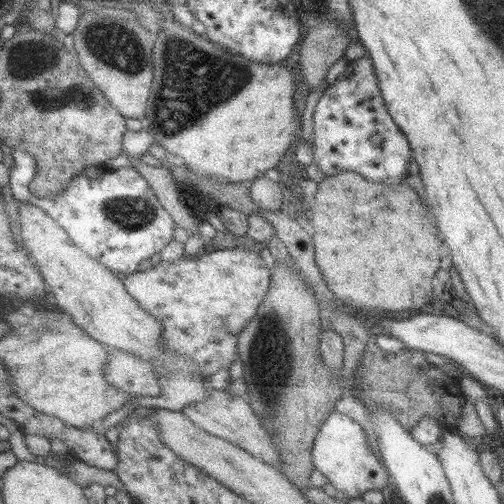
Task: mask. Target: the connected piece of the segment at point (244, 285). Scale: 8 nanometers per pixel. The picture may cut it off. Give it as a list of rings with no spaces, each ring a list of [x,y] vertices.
[[[226,248],[194,257],[182,257],[174,264],[162,261],[150,270],[140,270],[132,275],[122,276],[123,285],[139,302],[140,308],[162,323],[161,340],[169,352],[191,358],[197,368],[212,377],[222,370],[229,369],[239,358],[238,339],[242,329],[254,317],[260,302],[270,290],[271,270],[259,254],[259,248]]]

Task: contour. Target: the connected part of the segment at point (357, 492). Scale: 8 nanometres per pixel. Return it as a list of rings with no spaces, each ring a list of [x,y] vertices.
[[[336,410],[320,425],[313,442],[312,456],[316,470],[328,478],[339,495],[361,498],[367,490],[382,490],[390,482],[386,466],[374,456],[360,424]]]

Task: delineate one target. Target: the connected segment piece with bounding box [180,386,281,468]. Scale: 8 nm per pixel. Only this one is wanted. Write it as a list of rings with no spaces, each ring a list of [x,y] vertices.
[[[208,386],[208,393],[210,393],[210,396],[205,401],[189,404],[181,408],[181,413],[185,414],[194,424],[197,424],[206,432],[214,436],[219,436],[221,439],[243,448],[246,452],[263,460],[266,464],[279,468],[279,464],[281,463],[280,453],[273,445],[271,436],[263,430],[260,420],[252,412],[252,408],[246,404],[246,399],[232,395],[222,389],[215,390],[211,386]]]

